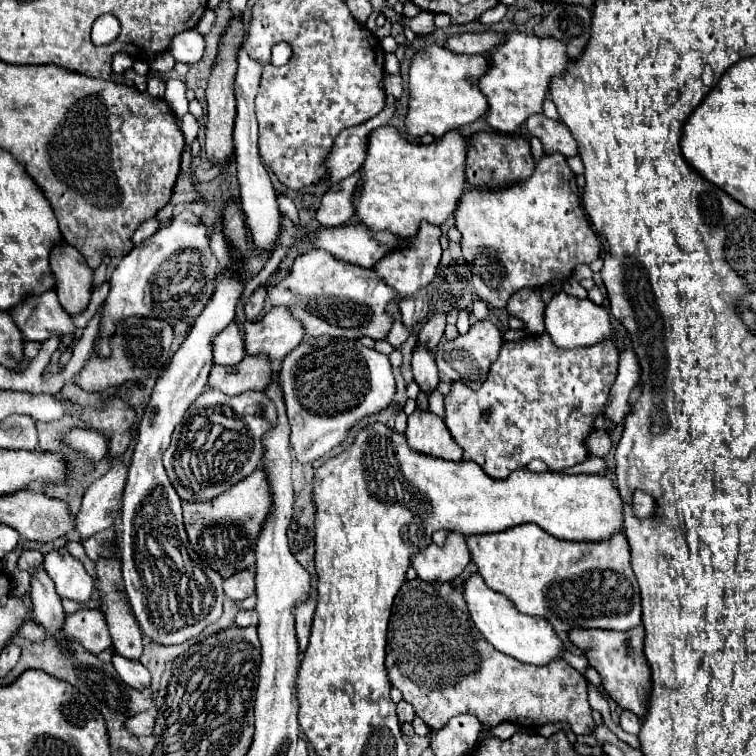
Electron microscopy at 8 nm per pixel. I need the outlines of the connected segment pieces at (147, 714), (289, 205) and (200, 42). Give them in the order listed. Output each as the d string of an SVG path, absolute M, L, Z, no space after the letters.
M142 711L140 715L128 719L126 725L128 725L128 729L130 729L134 735L144 737L144 735L152 735L152 733L154 733L154 721L156 721L154 711Z
M276 194L276 199L280 212L289 217L296 225L299 224L298 211L294 202L285 195Z
M196 29L182 31L170 43L170 53L176 61L188 63L188 65L198 63L202 59L202 53L204 53L204 37Z

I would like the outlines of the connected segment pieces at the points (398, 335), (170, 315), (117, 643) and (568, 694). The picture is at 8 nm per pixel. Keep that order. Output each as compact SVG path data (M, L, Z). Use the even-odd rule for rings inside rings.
M394 321L392 329L390 329L390 337L386 341L390 341L394 347L398 347L398 345L402 345L408 339L408 335L410 335L410 329L406 329L402 323Z
M182 211L152 237L136 245L114 269L110 277L110 293L104 301L94 353L110 357L110 339L116 325L128 317L154 317L168 321L194 321L214 293L214 279L220 273L218 259L210 251L208 227L192 211Z
M116 557L100 559L96 563L98 569L98 593L102 599L102 611L110 625L110 635L114 641L114 651L126 659L140 659L142 655L142 631L128 607L126 595L120 589L120 561Z
M416 577L412 583L404 583L396 595L386 647L386 669L390 683L402 693L420 719L432 729L442 729L452 717L460 713L476 715L488 729L494 729L502 721L512 721L520 727L542 727L546 723L570 723L576 735L590 735L596 729L592 719L592 707L588 703L586 679L570 667L564 659L552 661L548 667L532 667L516 661L510 655L494 649L470 619L464 589L454 583L426 583Z

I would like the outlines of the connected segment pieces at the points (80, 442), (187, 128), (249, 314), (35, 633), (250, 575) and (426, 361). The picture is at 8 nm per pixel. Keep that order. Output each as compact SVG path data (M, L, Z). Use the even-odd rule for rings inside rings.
M74 429L74 431L70 431L70 433L64 437L64 441L66 441L68 445L84 451L92 461L100 461L100 459L106 455L106 451L108 451L108 439L106 439L106 435L102 437L100 431Z
M186 113L182 117L182 129L184 129L184 135L186 135L186 143L192 145L196 135L198 135L198 121L196 121L196 117L192 113Z
M258 287L252 297L244 305L244 315L246 321L258 321L262 309L264 309L264 299L266 299L266 287Z
M30 621L30 625L22 625L22 633L18 633L16 639L40 641L40 639L48 639L48 633L44 633L44 629L36 621Z
M246 569L224 579L224 593L234 601L250 597L254 593L254 569Z
M420 345L414 347L412 371L414 371L414 381L420 385L420 389L424 393L436 391L440 377L438 377L438 369L436 369L436 363L434 363L434 355L428 349L422 349Z

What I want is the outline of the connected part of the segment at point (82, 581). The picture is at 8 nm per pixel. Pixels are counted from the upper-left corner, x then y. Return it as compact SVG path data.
M66 547L54 549L44 555L44 569L56 585L56 593L62 599L88 601L94 591L94 581L86 573L84 565L68 553Z

